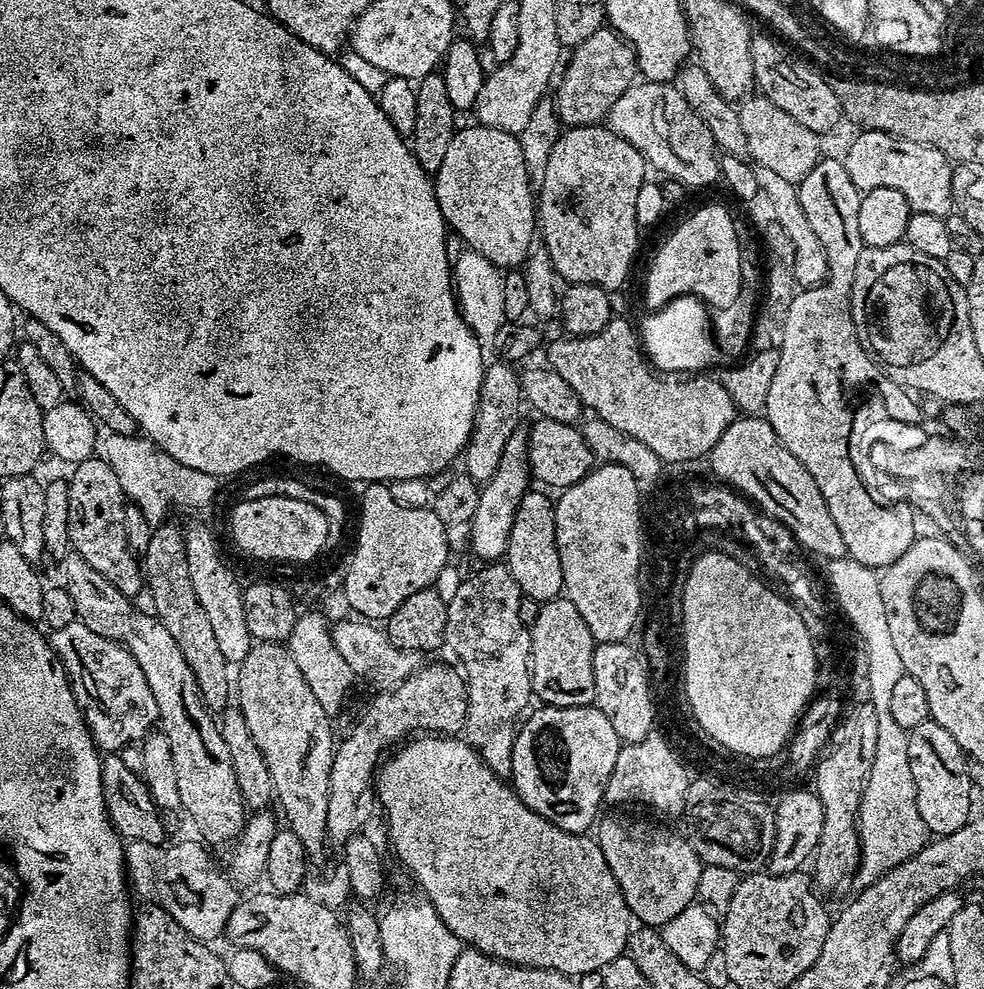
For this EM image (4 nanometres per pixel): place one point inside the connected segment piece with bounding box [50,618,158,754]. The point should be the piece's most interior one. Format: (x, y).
(118, 706)

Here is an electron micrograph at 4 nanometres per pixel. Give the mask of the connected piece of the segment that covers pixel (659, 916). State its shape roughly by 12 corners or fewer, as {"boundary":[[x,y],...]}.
{"boundary":[[606,816],[598,843],[629,913],[662,926],[697,899],[679,831]]}

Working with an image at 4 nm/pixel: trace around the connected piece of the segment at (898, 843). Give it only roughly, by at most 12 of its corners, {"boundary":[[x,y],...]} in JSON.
{"boundary":[[880,740],[860,803],[860,886],[929,843],[904,740]]}

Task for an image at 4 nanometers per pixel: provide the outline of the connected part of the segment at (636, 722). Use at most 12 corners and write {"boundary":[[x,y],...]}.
{"boundary":[[628,642],[597,643],[595,707],[624,744],[654,714],[648,660]]}

